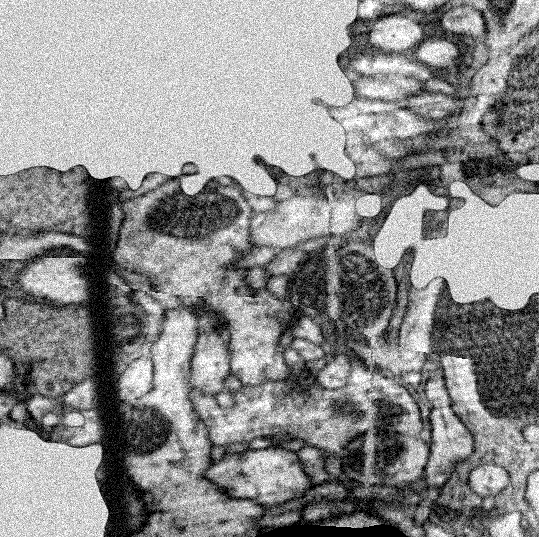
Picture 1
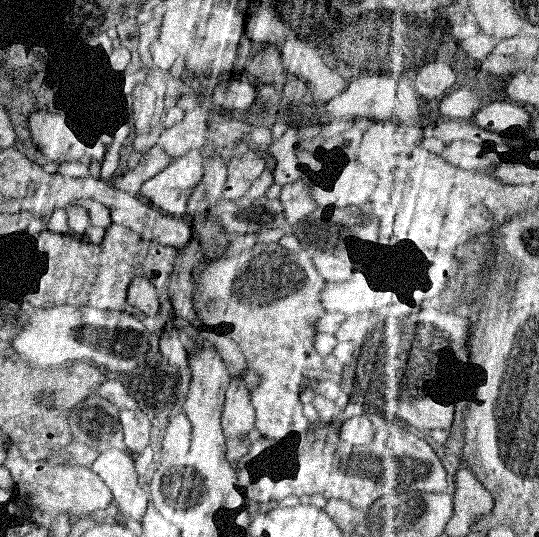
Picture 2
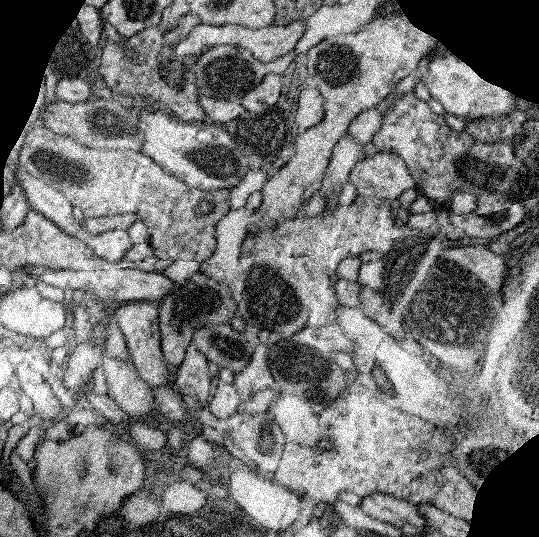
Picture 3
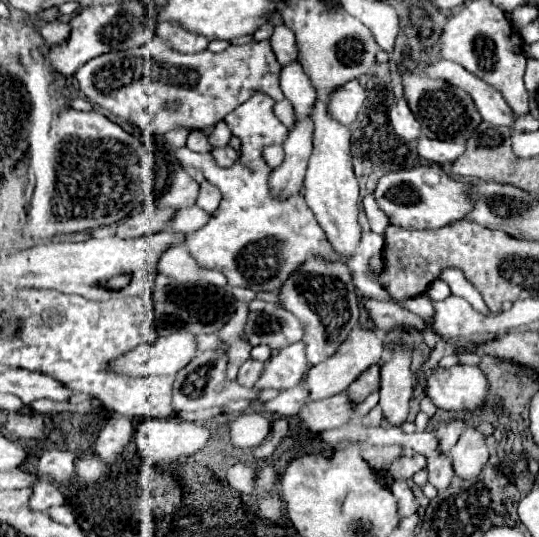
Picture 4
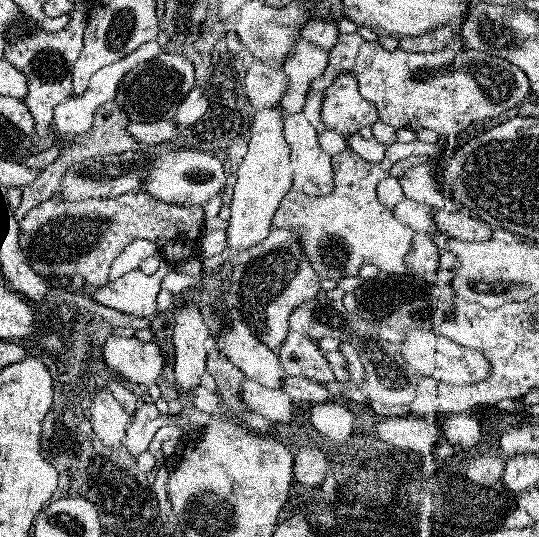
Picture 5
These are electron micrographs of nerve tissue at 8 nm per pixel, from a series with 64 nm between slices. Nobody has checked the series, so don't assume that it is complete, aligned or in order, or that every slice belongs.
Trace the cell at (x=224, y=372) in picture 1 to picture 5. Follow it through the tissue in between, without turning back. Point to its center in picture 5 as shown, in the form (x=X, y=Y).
(x=312, y=173)

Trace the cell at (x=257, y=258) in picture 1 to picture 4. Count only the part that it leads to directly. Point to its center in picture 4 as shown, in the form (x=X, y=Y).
(x=188, y=221)

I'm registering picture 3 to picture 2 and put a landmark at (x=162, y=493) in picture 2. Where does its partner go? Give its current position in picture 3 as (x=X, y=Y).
(x=322, y=47)

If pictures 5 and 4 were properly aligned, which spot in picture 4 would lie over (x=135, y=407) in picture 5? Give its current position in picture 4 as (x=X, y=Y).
(x=443, y=431)

